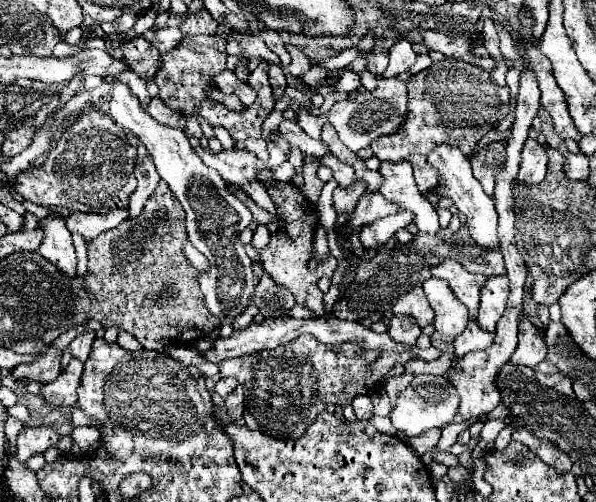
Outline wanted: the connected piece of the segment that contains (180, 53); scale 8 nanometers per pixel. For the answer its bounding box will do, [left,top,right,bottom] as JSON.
[154,35,274,141]

